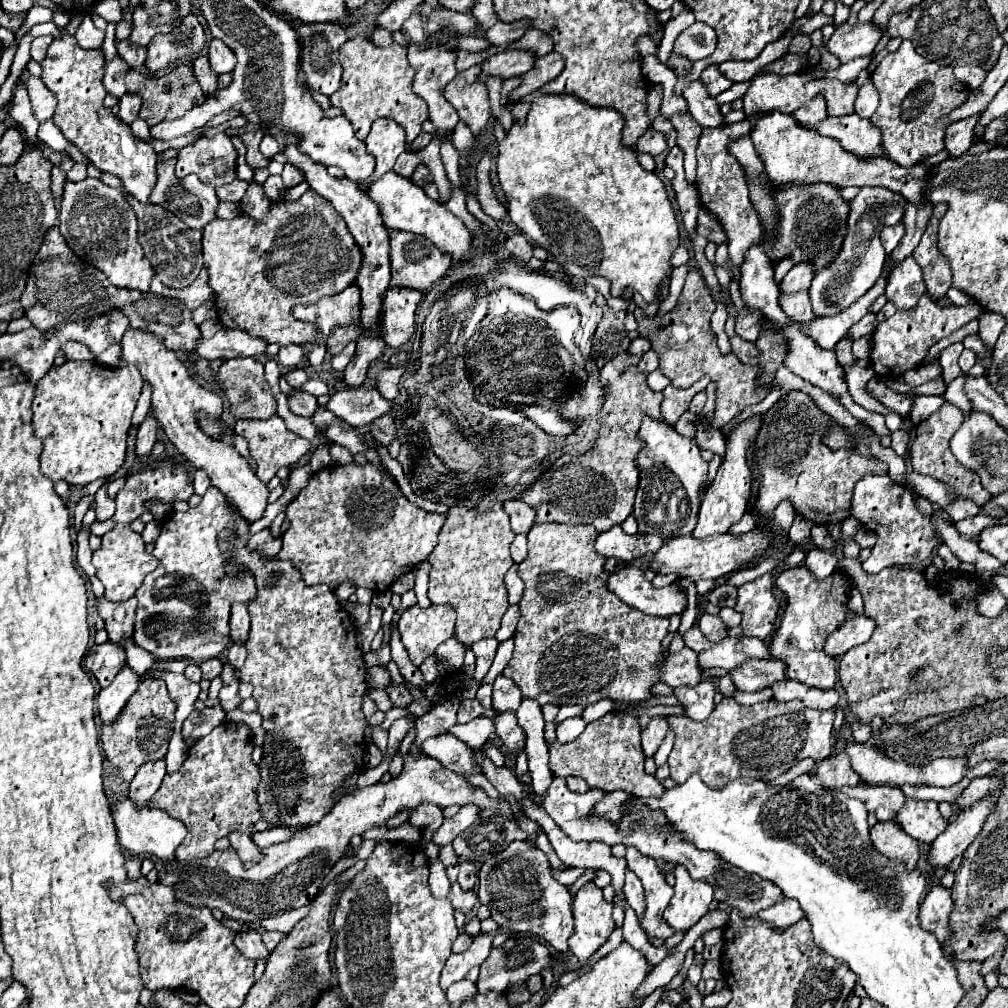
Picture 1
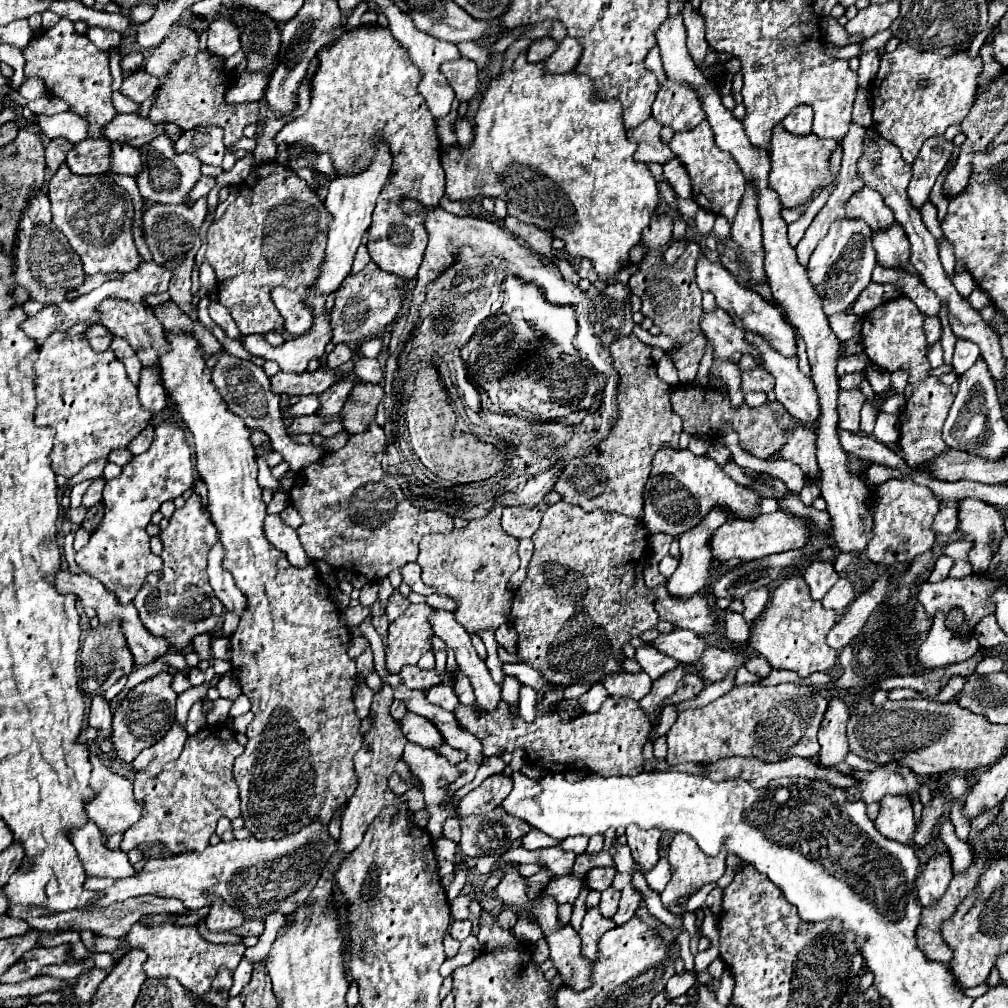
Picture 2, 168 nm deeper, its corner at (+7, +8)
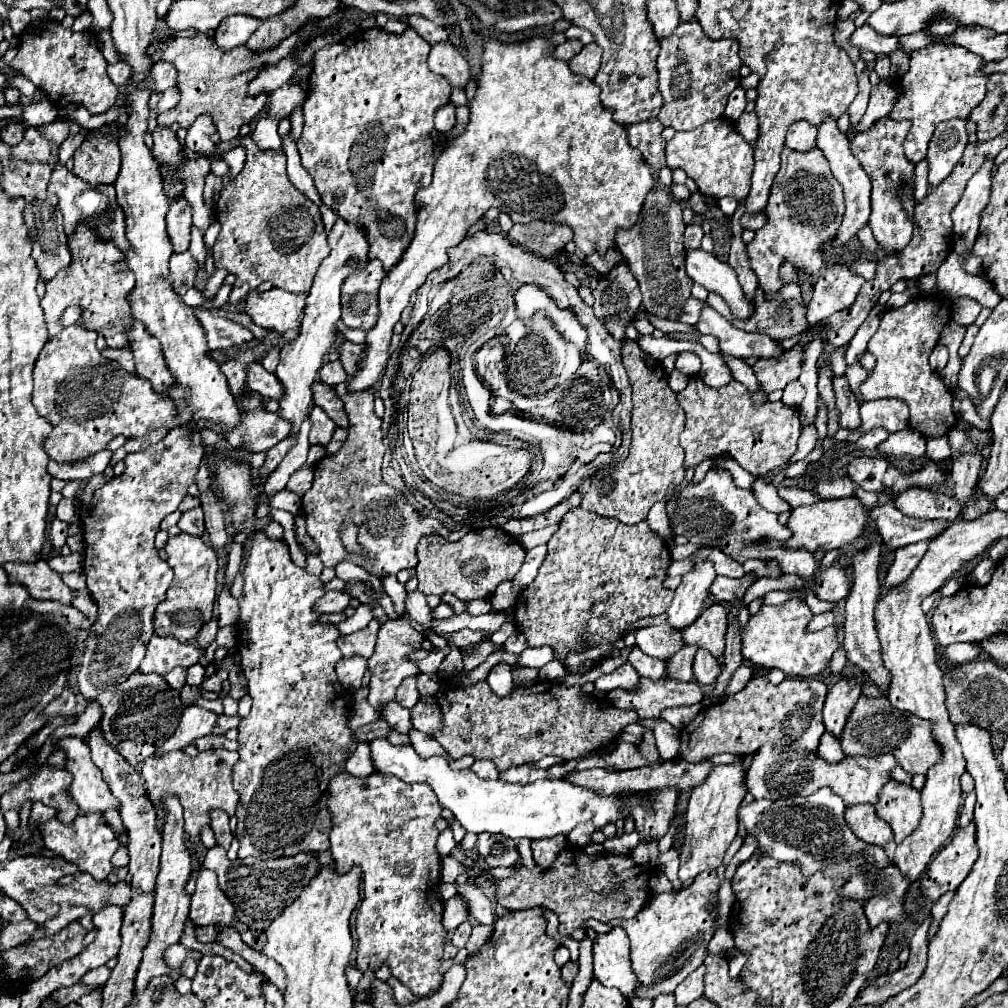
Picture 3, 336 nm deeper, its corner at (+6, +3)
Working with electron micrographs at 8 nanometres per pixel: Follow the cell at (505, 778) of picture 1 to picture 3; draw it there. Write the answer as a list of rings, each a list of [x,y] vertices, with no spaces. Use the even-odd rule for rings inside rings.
[[[421,697],[421,703],[411,709],[411,723],[423,733],[435,733],[441,729],[441,709],[435,697]]]

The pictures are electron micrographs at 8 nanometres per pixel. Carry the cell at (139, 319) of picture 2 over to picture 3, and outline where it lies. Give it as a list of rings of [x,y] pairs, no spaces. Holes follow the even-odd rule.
[[[85,221],[75,227],[73,237],[69,237],[67,245],[71,253],[71,263],[67,269],[59,271],[53,279],[47,281],[47,293],[41,299],[49,335],[55,337],[63,329],[61,315],[67,307],[81,307],[81,317],[77,325],[85,327],[87,331],[101,333],[109,347],[127,347],[123,343],[125,321],[129,321],[131,317],[129,293],[135,285],[135,277],[133,273],[129,273],[129,269],[125,269],[125,255],[115,247],[113,241],[103,241],[97,231]],[[117,341],[121,341],[121,345],[117,345]]]

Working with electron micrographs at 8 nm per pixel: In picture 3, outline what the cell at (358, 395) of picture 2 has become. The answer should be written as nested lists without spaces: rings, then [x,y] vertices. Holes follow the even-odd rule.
[[[315,381],[311,385],[311,391],[313,391],[313,403],[317,407],[321,407],[333,421],[337,427],[349,427],[349,421],[347,421],[347,413],[343,409],[343,401],[339,399],[339,395],[335,393],[333,387],[321,383],[321,381]]]

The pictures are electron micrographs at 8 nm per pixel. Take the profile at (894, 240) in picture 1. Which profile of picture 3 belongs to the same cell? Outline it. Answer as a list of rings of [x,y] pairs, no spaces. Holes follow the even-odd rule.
[[[827,117],[823,119],[821,127],[819,127],[819,135],[817,135],[817,147],[823,151],[823,155],[827,157],[827,161],[831,163],[831,171],[833,171],[833,177],[843,185],[845,189],[845,205],[847,205],[847,211],[845,211],[845,221],[831,245],[831,251],[833,251],[833,259],[845,255],[847,251],[847,241],[869,221],[869,193],[871,193],[871,181],[867,177],[867,173],[863,171],[861,163],[853,157],[851,149],[849,149],[849,139],[847,139],[847,133],[841,133],[839,127],[837,127],[837,119],[833,117]]]

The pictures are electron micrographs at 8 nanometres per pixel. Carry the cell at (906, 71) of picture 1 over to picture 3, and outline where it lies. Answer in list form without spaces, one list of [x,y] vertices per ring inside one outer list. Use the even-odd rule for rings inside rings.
[[[929,45],[921,51],[913,51],[911,69],[901,77],[897,91],[897,103],[889,117],[893,119],[909,119],[913,121],[913,129],[903,141],[905,155],[909,161],[919,163],[927,155],[927,147],[933,135],[933,129],[947,119],[953,117],[969,117],[971,109],[981,103],[985,97],[985,83],[987,77],[981,73],[981,57],[969,53],[961,47],[947,47],[947,45]]]

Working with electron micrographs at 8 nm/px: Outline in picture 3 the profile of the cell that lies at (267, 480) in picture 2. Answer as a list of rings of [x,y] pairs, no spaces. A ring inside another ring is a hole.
[[[279,491],[273,499],[269,499],[269,505],[275,507],[275,509],[283,509],[283,511],[289,511],[291,515],[297,515],[299,513],[299,503],[301,503],[301,497],[293,495],[291,491]],[[297,503],[297,509],[293,509]]]

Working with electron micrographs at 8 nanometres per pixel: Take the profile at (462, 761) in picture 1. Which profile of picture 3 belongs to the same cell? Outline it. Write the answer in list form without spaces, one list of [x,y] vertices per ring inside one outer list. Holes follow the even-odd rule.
[[[395,699],[387,701],[385,705],[381,705],[379,711],[381,719],[385,719],[389,723],[389,727],[397,729],[399,733],[409,733],[411,731],[411,721],[409,721],[409,709],[401,707]]]

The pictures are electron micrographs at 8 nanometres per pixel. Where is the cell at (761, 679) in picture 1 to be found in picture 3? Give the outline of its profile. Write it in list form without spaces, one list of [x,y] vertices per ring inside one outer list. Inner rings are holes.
[[[699,649],[693,661],[693,675],[701,685],[709,685],[713,683],[721,673],[721,665],[719,661],[705,649]]]

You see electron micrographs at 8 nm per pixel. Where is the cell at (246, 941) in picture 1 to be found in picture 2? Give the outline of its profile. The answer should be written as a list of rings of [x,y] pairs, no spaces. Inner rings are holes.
[[[212,898],[210,914],[206,918],[206,928],[210,928],[210,932],[232,932],[234,928],[240,928],[244,922],[246,920],[238,910],[230,908],[220,898]]]

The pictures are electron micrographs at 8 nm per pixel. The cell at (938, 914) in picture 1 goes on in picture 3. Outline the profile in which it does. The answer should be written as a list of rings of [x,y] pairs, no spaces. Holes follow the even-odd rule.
[[[971,821],[967,827],[955,833],[955,837],[937,853],[933,863],[927,867],[921,879],[921,891],[931,901],[937,901],[943,893],[961,885],[961,881],[967,877],[979,853],[975,833],[975,821]]]

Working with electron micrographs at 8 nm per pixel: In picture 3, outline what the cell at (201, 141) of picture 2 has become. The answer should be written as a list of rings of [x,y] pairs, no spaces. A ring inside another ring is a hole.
[[[199,115],[195,123],[189,127],[185,147],[199,153],[199,155],[211,155],[219,145],[219,133],[211,119],[211,115]]]

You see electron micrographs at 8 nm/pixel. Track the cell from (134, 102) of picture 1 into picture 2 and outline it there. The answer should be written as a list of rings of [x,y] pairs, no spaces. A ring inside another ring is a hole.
[[[136,70],[132,74],[126,74],[120,92],[124,96],[128,96],[130,100],[134,100],[136,104],[142,104],[144,100],[148,100],[154,94],[156,84],[158,84],[156,76],[144,72],[144,70]]]

